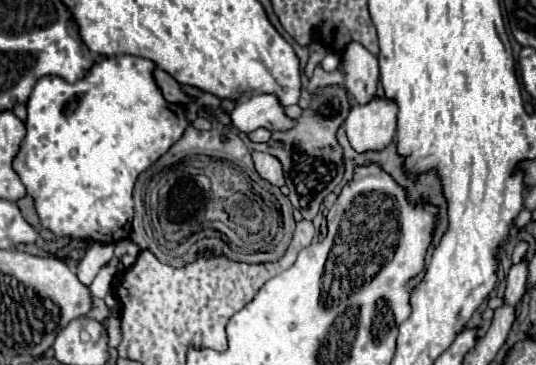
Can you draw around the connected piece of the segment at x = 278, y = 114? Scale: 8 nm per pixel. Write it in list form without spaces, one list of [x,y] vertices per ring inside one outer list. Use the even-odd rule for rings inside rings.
[[[265,93],[241,99],[237,107],[231,111],[231,121],[243,133],[251,133],[259,127],[267,127],[269,131],[283,131],[297,123],[297,119],[287,117],[285,107],[281,107],[277,95]]]

